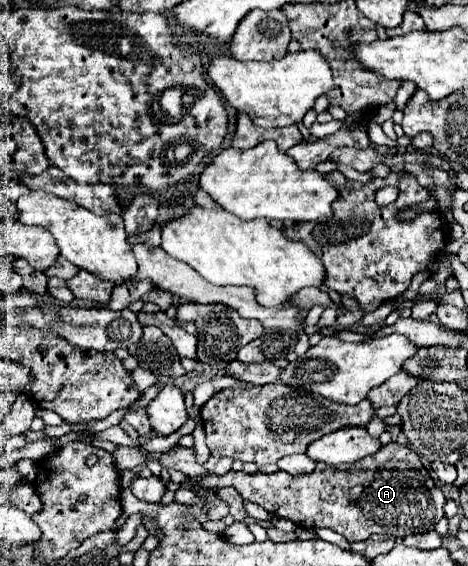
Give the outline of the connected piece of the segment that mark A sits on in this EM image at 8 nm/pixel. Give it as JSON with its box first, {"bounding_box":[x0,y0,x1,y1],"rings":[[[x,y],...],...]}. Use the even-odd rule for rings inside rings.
{"bounding_box":[190,442,444,542],"rings":[[[390,442],[380,452],[344,466],[316,464],[314,472],[288,476],[278,470],[274,474],[246,474],[230,470],[224,476],[190,478],[200,488],[232,486],[244,500],[256,502],[266,512],[278,518],[288,518],[300,528],[330,528],[342,534],[348,542],[368,540],[372,534],[404,538],[408,534],[424,534],[444,518],[444,494],[434,484],[424,466],[416,466],[418,454],[398,442]]]}

